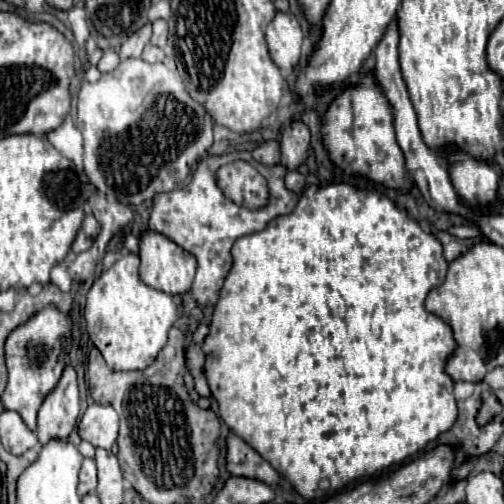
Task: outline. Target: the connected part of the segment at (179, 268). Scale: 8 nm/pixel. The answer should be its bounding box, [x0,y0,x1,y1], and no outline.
[140,231,196,295]

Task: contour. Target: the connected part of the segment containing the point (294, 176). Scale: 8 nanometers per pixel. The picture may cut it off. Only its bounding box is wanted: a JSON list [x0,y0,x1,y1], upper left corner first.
[286,171,304,193]

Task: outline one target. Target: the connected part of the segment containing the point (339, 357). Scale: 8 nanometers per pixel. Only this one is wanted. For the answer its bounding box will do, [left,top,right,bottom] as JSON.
[202,183,458,501]

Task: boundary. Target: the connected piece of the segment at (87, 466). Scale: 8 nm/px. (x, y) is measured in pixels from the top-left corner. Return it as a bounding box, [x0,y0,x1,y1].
[78,459,96,495]

